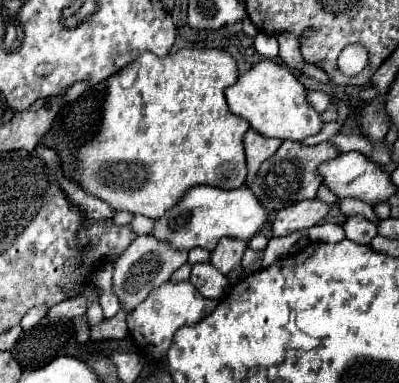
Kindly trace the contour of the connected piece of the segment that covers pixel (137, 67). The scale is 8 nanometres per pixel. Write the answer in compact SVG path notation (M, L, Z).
M183 48L165 56L141 54L123 70L107 78L107 92L101 106L99 128L77 150L75 182L91 196L107 202L115 212L131 212L159 218L193 186L209 184L225 190L245 184L243 136L249 122L229 112L225 88L239 78L233 56L225 50Z

